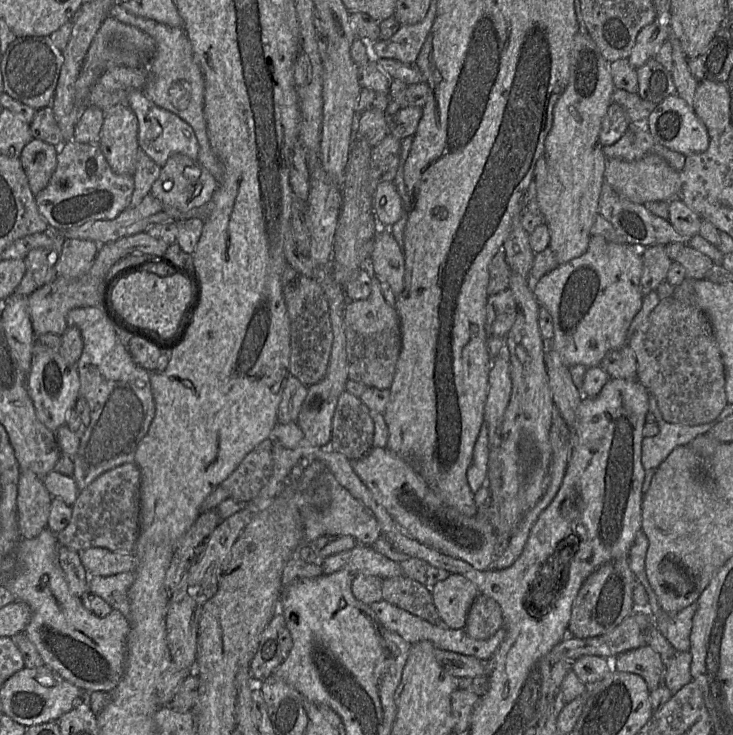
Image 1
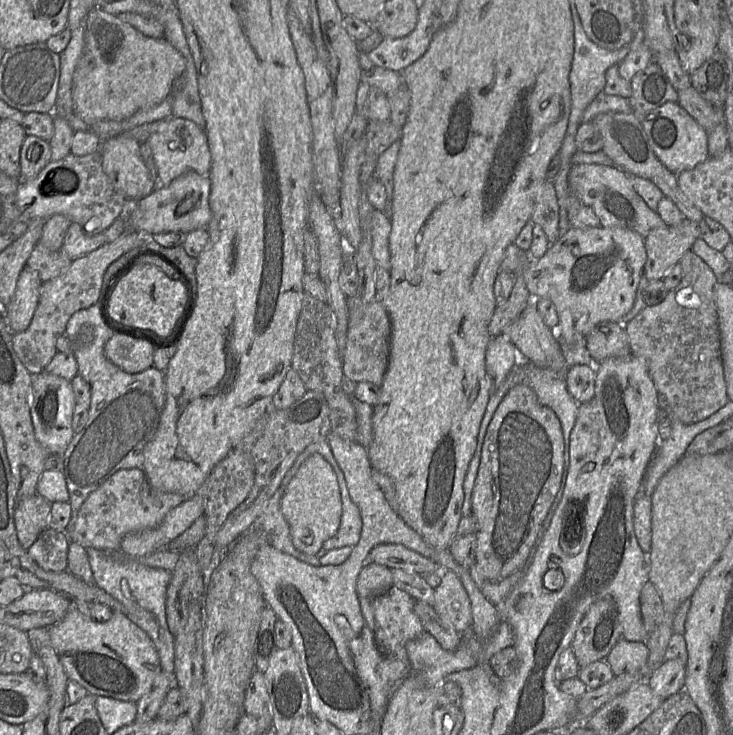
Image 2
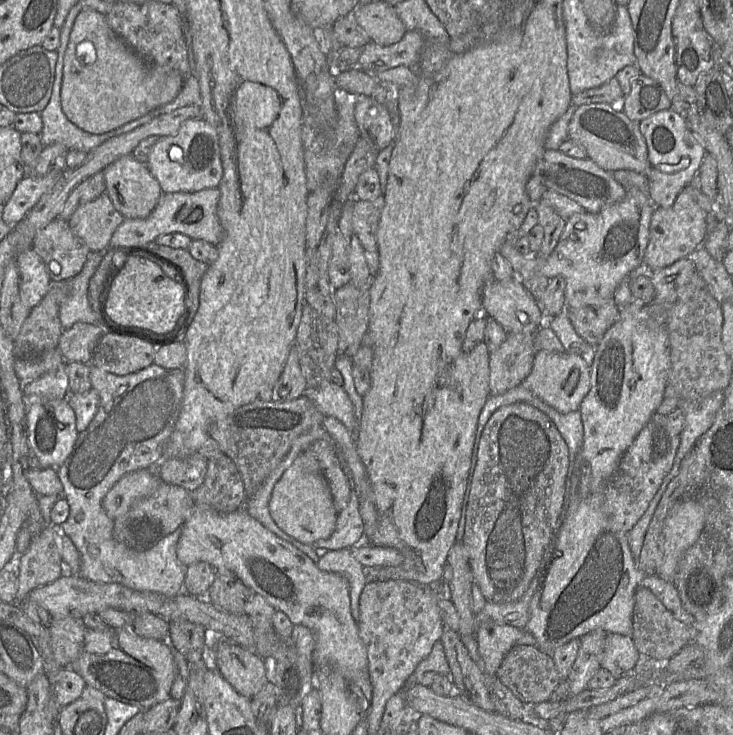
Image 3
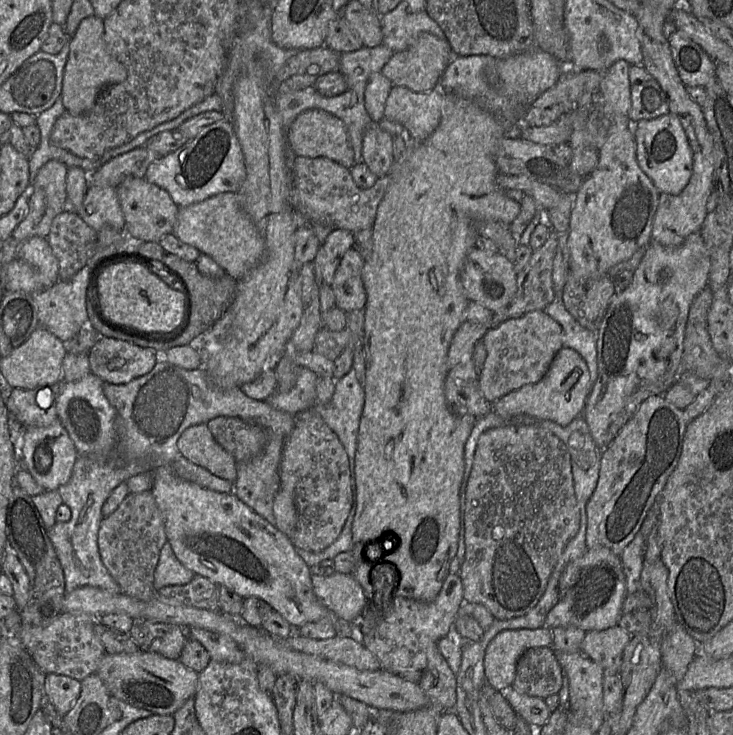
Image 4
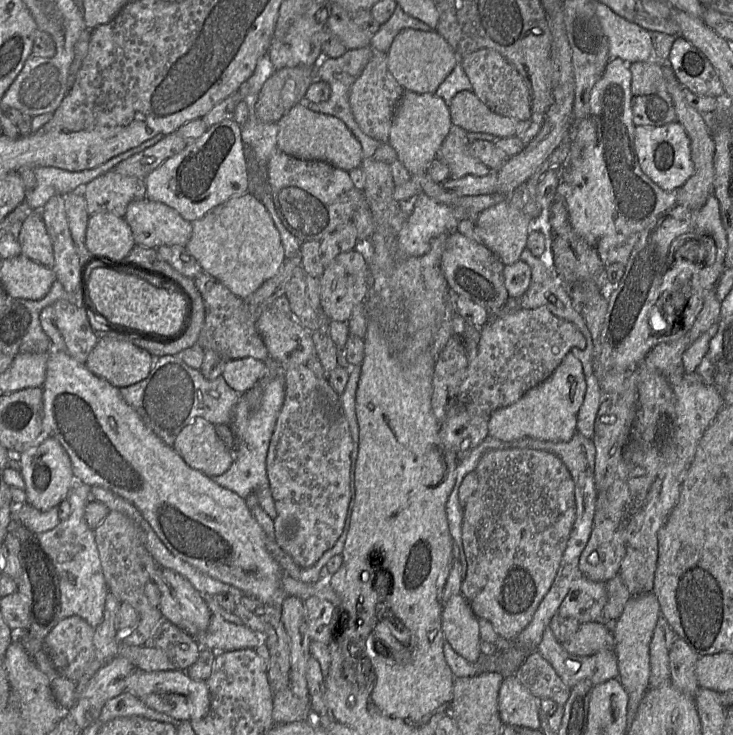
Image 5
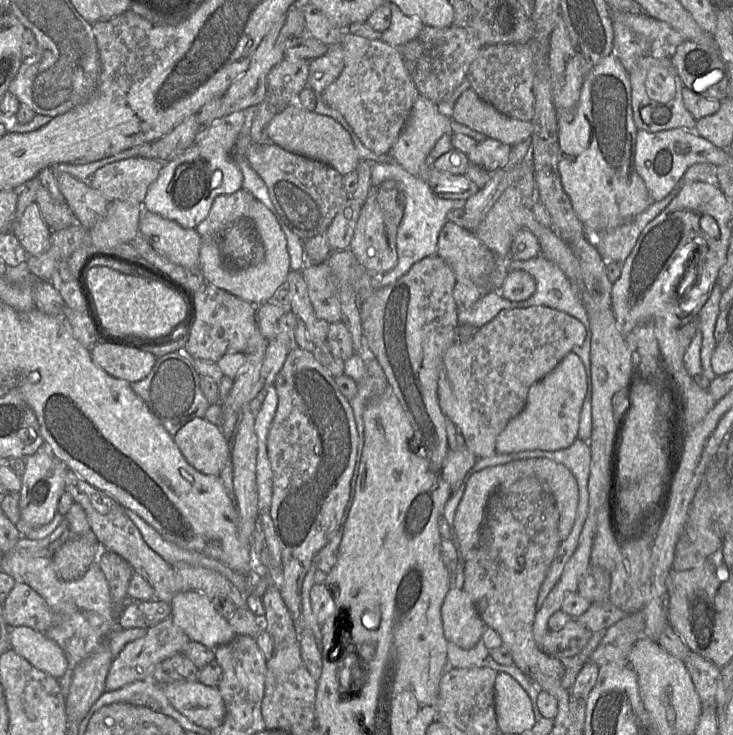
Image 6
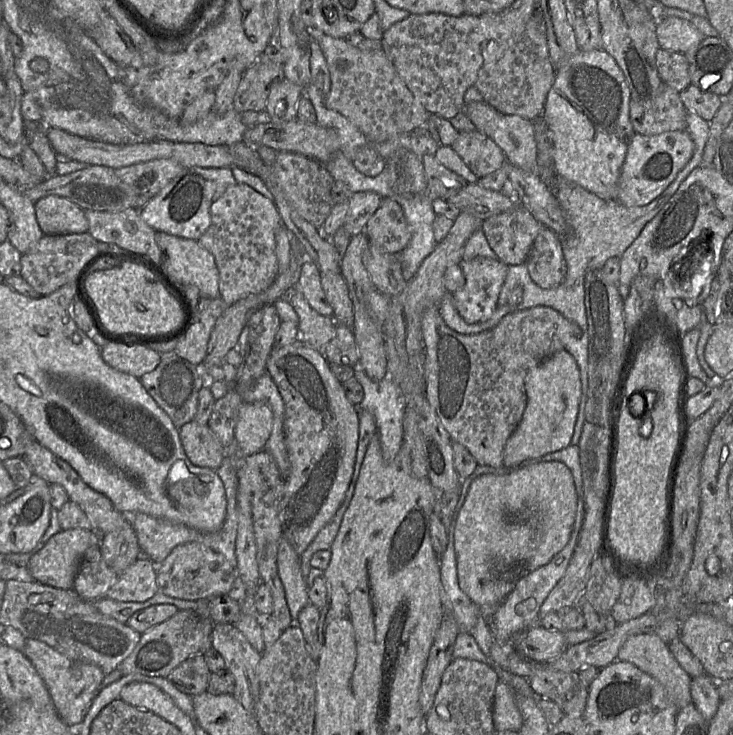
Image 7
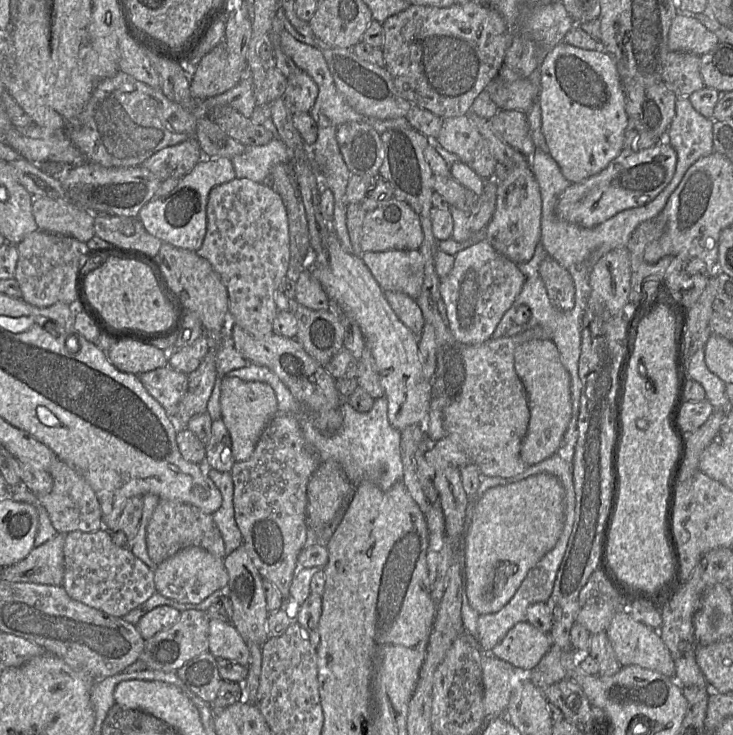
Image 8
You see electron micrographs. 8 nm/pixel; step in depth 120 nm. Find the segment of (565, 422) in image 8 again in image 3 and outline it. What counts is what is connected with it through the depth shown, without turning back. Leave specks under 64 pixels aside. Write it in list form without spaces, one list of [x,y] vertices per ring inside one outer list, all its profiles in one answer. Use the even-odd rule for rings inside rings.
[[[539,351],[536,352],[531,373],[521,384],[546,404],[566,414],[578,410],[588,394],[591,387],[591,367],[577,354]]]

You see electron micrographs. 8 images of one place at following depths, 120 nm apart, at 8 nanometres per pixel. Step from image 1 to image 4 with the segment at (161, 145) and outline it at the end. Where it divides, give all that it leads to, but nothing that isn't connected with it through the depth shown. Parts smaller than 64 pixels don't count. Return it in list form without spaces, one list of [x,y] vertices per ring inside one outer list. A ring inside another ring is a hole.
[[[225,119],[203,127],[177,150],[152,162],[144,178],[165,189],[176,205],[183,207],[221,192],[237,192],[245,176],[242,148],[233,124]]]

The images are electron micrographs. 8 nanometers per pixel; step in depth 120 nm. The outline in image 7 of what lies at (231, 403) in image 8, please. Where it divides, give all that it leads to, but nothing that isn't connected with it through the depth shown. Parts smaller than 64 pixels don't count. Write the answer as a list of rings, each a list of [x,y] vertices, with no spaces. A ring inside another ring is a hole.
[[[243,403],[234,429],[238,455],[247,457],[264,449],[272,426],[273,413],[266,403]]]

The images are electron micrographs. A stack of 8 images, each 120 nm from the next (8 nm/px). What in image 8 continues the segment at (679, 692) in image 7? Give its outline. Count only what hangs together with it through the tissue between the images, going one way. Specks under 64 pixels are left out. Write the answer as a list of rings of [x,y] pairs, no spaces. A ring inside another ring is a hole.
[[[627,610],[617,612],[605,632],[622,666],[637,665],[675,679],[674,659],[659,632],[634,620]]]

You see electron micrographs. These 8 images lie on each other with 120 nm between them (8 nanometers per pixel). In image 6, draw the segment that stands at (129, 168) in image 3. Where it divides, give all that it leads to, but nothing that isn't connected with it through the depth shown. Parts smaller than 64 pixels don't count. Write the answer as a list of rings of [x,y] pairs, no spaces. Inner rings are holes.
[[[143,209],[138,232],[171,262],[184,267],[199,267],[202,237],[195,228],[184,228],[175,221]]]

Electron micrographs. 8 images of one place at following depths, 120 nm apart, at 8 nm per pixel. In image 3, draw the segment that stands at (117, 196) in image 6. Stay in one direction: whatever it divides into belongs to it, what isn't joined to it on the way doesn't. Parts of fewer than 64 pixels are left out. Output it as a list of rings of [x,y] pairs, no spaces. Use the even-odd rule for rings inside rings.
[[[103,193],[81,205],[68,223],[71,231],[84,241],[92,252],[104,252],[124,217],[112,200]]]

